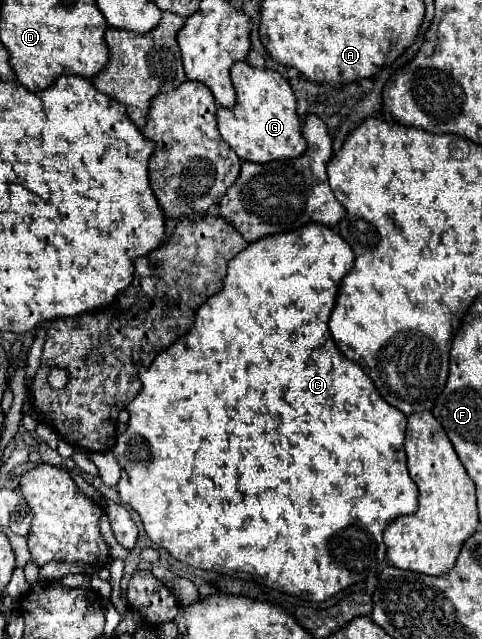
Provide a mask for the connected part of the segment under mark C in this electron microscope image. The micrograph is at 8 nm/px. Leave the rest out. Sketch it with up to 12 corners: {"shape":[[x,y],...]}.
{"shape":[[248,243],[138,375],[116,489],[324,601],[418,509],[338,351],[350,245]]}

